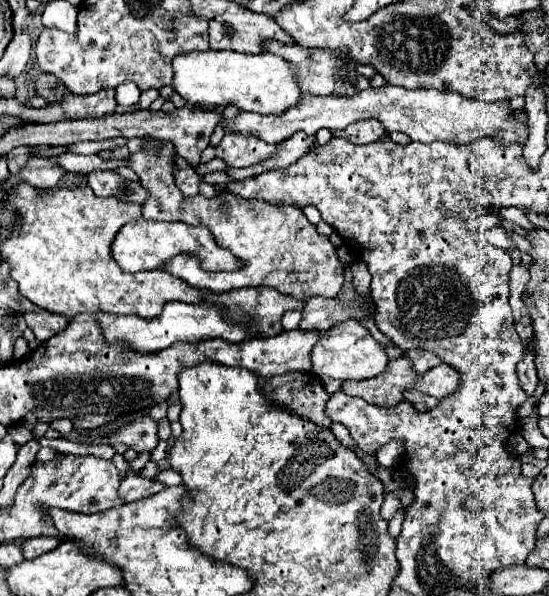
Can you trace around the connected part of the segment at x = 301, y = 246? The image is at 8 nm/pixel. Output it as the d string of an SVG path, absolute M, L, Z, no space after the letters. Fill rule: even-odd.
M161 141L159 153L145 153L143 147L129 157L131 169L139 175L141 185L149 191L149 199L143 205L143 217L158 221L197 221L205 225L215 243L223 249L229 249L237 259L247 259L247 263L237 273L207 273L201 271L199 263L193 257L175 257L167 263L167 271L191 287L209 289L213 293L225 293L239 287L273 287L283 295L305 301L313 295L335 297L343 285L343 263L337 259L335 247L329 237L323 237L315 231L303 211L297 205L267 203L263 199L243 199L229 193L215 197L185 197L173 181L171 157L175 147L171 141Z

